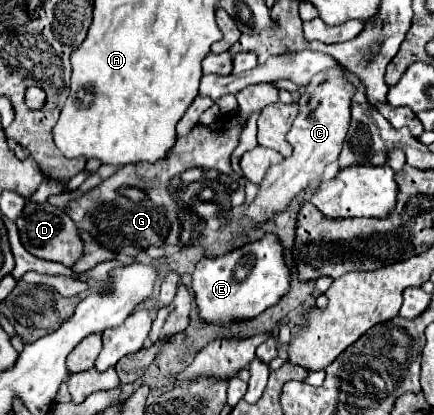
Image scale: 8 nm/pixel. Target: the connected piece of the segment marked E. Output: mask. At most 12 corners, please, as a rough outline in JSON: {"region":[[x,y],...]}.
{"region":[[275,234],[193,270],[203,324],[251,320],[289,292]]}

